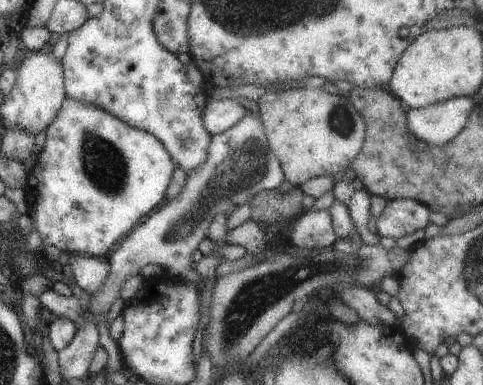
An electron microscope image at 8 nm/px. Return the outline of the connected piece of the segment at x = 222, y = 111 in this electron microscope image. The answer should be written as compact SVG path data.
M233 98L210 99L201 114L201 124L211 135L215 135L231 128L245 111L246 109Z

